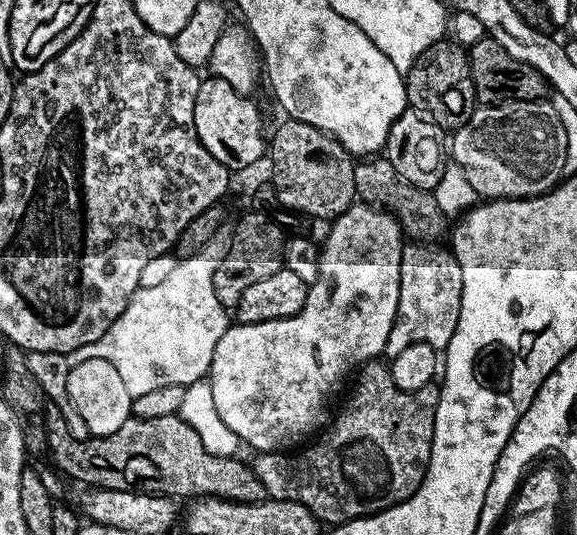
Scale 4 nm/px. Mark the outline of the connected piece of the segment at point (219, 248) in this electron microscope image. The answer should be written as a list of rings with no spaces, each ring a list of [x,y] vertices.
[[[220,227],[197,255],[180,259],[162,253],[150,261],[141,270],[139,290],[129,299],[125,311],[101,339],[67,353],[68,365],[73,368],[89,360],[113,363],[131,397],[145,395],[156,387],[169,387],[169,383],[188,386],[204,380],[211,372],[213,351],[229,328],[229,313],[217,299],[213,275],[230,239],[231,229]]]

